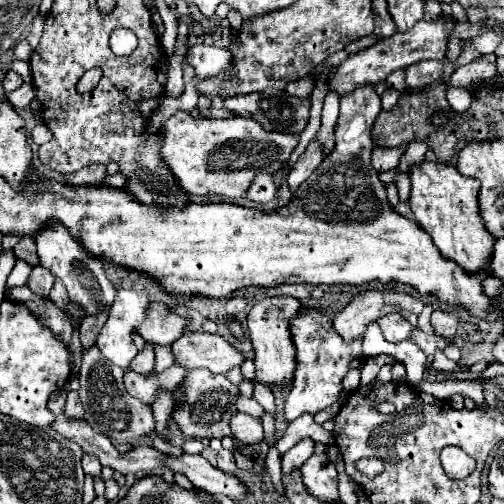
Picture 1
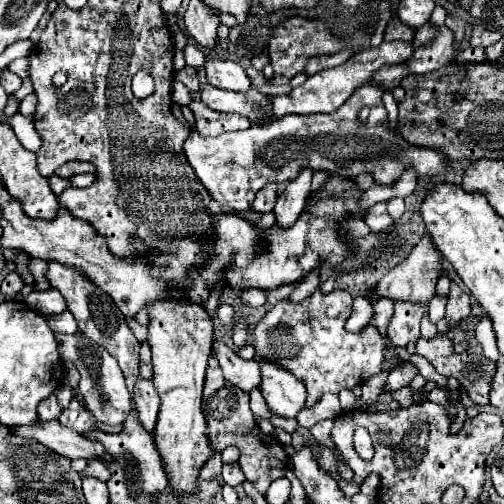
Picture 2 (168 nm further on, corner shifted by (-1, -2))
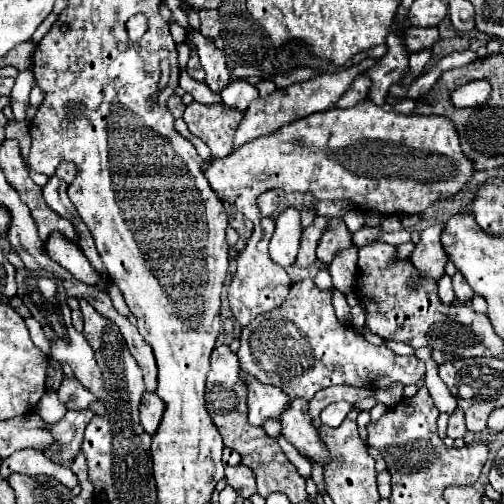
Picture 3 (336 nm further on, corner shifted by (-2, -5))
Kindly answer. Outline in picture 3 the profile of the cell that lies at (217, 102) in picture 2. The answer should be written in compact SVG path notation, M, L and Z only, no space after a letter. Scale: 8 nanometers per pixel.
M182 71L182 75L180 75L180 87L182 87L186 93L190 93L196 101L200 101L200 103L204 103L204 105L222 103L222 99L218 97L218 93L214 93L204 81L194 81L194 79L190 79L184 71Z

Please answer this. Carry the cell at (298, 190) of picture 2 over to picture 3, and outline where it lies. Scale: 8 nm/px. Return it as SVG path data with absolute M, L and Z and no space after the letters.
M290 205L276 219L276 231L270 241L270 257L282 267L292 265L300 249L300 237L300 211L294 205Z

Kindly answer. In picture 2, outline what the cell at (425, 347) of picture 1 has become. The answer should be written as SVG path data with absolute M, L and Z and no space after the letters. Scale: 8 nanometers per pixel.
M437 336L433 340L425 340L425 338L419 338L415 342L415 350L417 354L425 356L439 374L447 376L447 378L455 378L459 382L459 388L471 398L473 404L477 406L483 406L483 404L489 404L489 390L491 390L491 382L493 382L493 374L495 374L495 368L497 364L489 358L485 358L483 354L475 354L475 352L463 352L463 354L455 354L453 348L451 348L451 340L445 338L445 336Z

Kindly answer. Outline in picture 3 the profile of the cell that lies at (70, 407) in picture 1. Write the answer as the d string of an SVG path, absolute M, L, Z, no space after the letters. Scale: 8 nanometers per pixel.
M88 409L68 411L58 423L48 425L48 429L52 431L52 435L56 439L56 445L50 447L50 451L46 451L44 455L60 465L70 465L82 445L84 429L92 417L94 417L94 413Z

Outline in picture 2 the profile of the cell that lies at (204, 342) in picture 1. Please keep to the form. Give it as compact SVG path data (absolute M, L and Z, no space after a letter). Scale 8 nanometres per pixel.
M215 344L213 354L219 360L223 376L237 388L251 392L253 388L261 386L261 370L257 360L243 360L225 344Z

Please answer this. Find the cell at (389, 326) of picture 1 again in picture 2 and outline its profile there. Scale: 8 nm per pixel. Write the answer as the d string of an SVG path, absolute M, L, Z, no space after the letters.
M393 302L393 316L387 324L387 334L395 346L407 346L409 342L415 342L421 338L419 324L421 324L423 312L425 312L425 306L417 306L415 302Z

